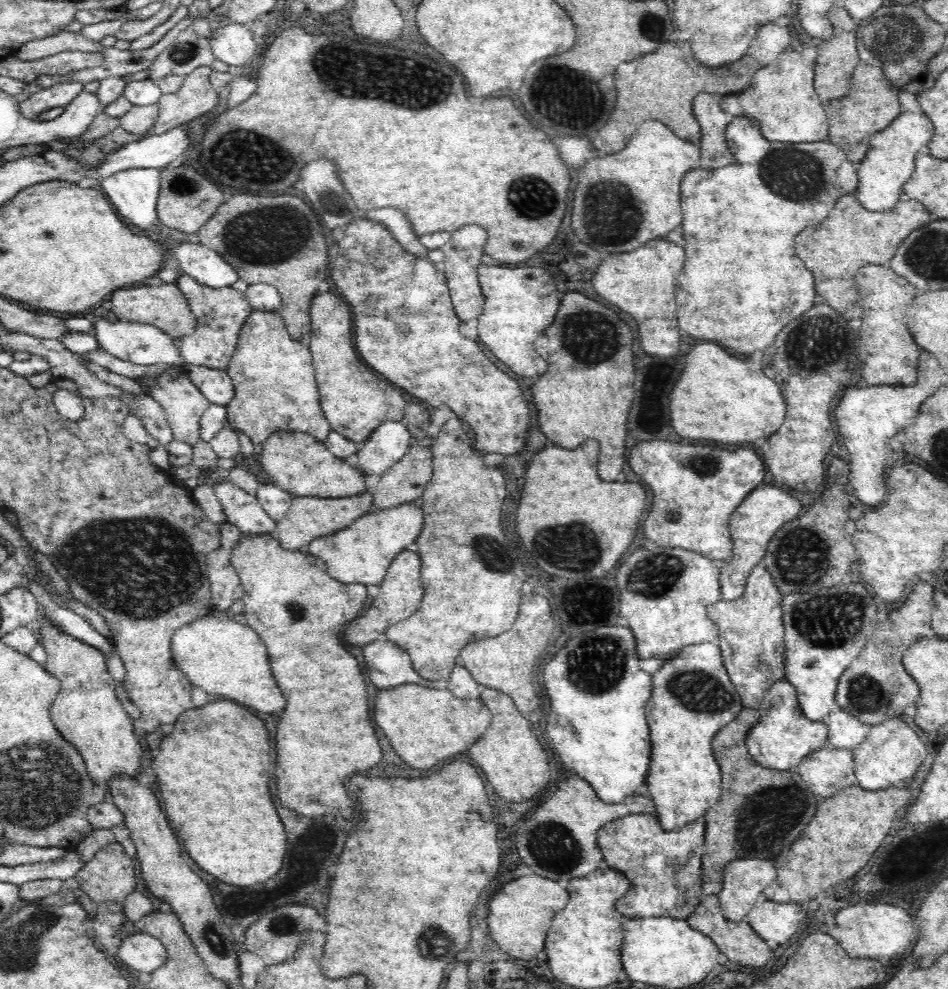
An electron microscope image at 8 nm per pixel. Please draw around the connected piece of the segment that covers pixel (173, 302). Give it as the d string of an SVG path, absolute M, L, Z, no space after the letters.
M164 283L162 286L120 289L110 297L111 311L117 320L151 324L174 340L193 334L197 328L197 318L182 295L176 283Z

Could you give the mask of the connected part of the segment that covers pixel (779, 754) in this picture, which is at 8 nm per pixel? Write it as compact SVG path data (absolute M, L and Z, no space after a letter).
M786 680L773 684L766 692L760 720L747 732L745 744L748 753L763 768L794 770L802 759L828 746L827 726L821 721L812 722L805 718L797 694L798 691Z

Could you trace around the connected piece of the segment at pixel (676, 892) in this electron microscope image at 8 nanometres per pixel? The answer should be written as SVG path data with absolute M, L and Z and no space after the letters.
M636 813L608 821L597 832L597 843L603 854L603 866L624 873L630 881L630 889L616 900L616 910L624 918L668 917L687 920L702 902L702 858L705 854L705 817L700 817L682 828L666 832L653 813Z

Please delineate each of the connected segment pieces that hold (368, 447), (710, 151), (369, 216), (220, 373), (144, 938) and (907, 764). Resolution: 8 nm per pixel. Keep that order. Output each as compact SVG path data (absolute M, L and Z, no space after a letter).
M386 422L374 432L368 442L359 447L359 462L356 467L362 467L366 475L378 474L378 476L384 476L387 470L390 470L396 462L400 462L404 458L408 446L410 446L410 440L412 440L412 435L404 424L401 422Z
M698 93L693 98L693 113L701 128L701 157L698 168L724 168L734 164L728 148L725 128L732 118L719 105L717 93Z
M380 208L380 210L362 210L362 212L366 212L364 220L379 222L382 226L388 228L390 234L406 252L416 258L427 258L427 248L420 242L419 238L416 238L413 230L408 226L406 218L398 210Z
M183 365L192 384L211 404L226 405L235 393L234 381L225 369Z
M135 932L116 950L116 958L138 972L154 972L167 959L165 946L151 934Z
M901 718L871 725L862 743L852 750L857 785L869 791L903 785L904 781L914 777L927 754L925 744Z

